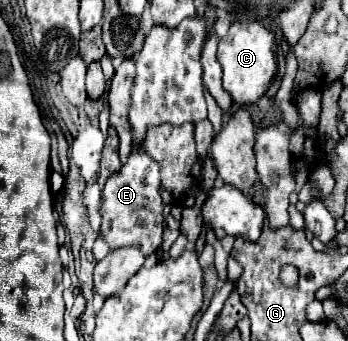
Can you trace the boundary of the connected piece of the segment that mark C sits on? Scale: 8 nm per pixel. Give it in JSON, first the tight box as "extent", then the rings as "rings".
{"extent":[218,20,276,106],"rings":[[[256,20],[234,22],[228,34],[222,36],[218,42],[218,62],[224,70],[224,90],[230,92],[234,104],[250,106],[266,94],[276,76],[276,36],[272,30],[264,28],[264,24]]]}

